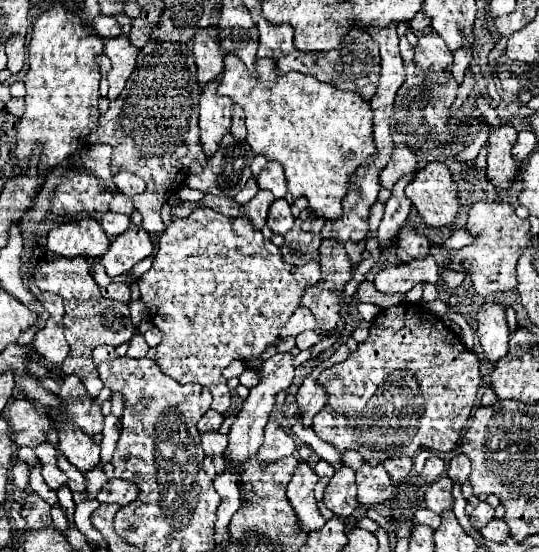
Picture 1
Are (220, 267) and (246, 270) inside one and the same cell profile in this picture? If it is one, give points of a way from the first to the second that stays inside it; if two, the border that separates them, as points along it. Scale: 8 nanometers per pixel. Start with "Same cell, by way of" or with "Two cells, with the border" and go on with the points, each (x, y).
Same cell, by way of (245, 267)

